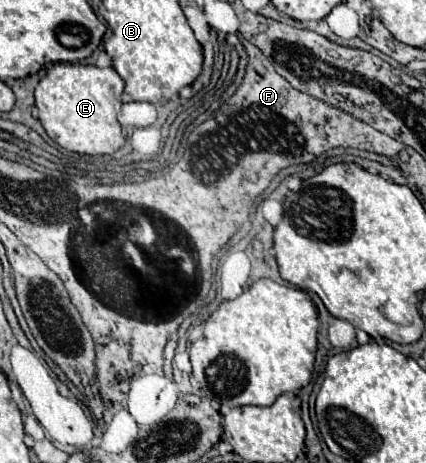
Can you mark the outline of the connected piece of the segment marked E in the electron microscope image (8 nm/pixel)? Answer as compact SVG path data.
M79 62L54 63L35 89L39 121L45 133L63 149L81 155L113 155L125 145L115 103L123 93L123 79L113 67L101 69Z

